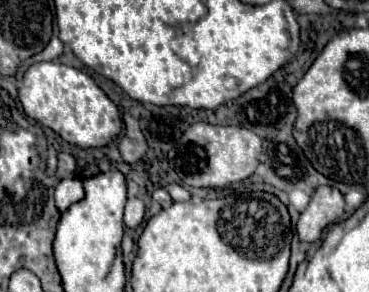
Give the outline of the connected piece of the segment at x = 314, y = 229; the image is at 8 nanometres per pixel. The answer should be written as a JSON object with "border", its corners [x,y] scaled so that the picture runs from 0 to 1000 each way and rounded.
{"border":[[[864,640],[832,716],[816,729],[805,764],[805,805],[816,825],[859,825],[875,798],[875,784],[897,764],[908,764],[930,736],[930,668],[908,640]]]}

